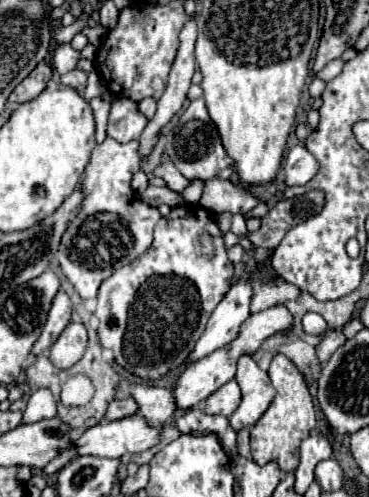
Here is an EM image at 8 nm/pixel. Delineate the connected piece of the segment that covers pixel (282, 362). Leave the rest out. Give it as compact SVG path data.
M279 353L273 357L269 367L269 377L273 387L277 389L277 395L271 401L269 409L261 415L261 419L251 427L251 455L259 465L277 461L281 471L295 471L299 465L299 445L317 425L315 407L309 389L303 381L303 375L285 355Z

